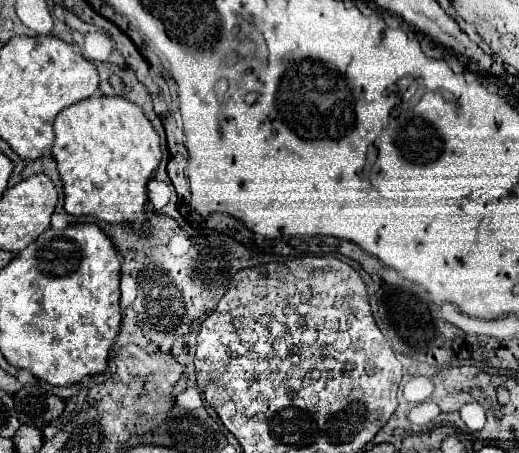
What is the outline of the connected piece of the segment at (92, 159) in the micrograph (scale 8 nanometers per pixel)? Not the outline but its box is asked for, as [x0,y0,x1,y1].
[51,95,163,237]

